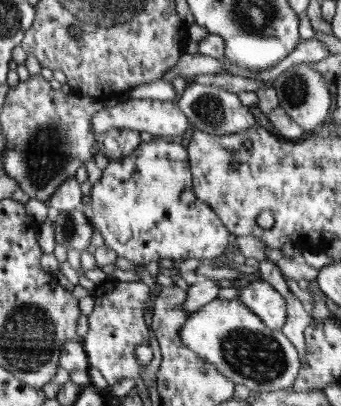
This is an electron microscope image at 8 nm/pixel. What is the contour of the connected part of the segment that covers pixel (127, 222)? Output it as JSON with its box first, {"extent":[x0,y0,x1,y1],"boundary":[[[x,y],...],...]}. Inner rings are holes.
{"extent":[80,139,229,266],"boundary":[[[154,139],[142,142],[133,153],[119,161],[111,161],[102,171],[101,179],[91,187],[89,195],[83,195],[80,209],[87,217],[93,231],[99,230],[104,238],[104,245],[117,252],[117,257],[125,258],[135,265],[146,266],[150,262],[162,259],[171,261],[217,260],[229,244],[228,227],[222,222],[217,212],[207,203],[199,202],[194,190],[193,170],[189,170],[187,150],[178,143],[167,139]]]}

